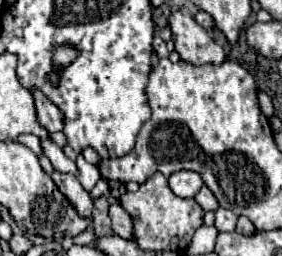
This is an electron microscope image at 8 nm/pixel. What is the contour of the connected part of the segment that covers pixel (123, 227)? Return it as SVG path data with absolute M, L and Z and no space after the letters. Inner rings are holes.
M110 204L110 218L112 218L112 230L120 238L132 238L134 236L134 224L130 214L120 204Z

